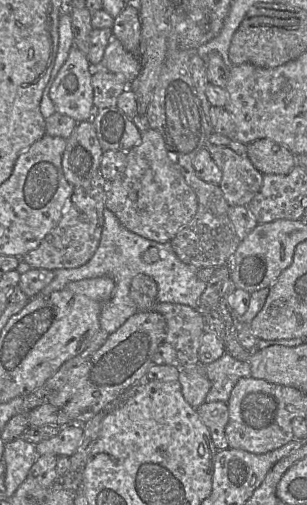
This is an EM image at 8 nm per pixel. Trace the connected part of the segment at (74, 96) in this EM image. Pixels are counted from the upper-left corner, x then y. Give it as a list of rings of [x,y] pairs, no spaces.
[[[74,44],[50,90],[56,111],[77,123],[91,120],[95,113],[92,87],[94,68]]]

